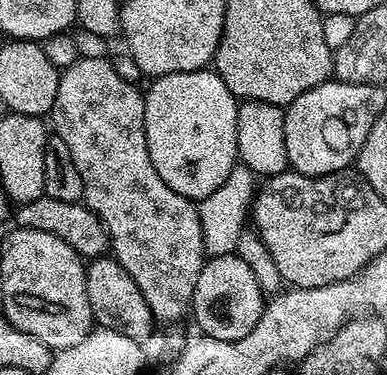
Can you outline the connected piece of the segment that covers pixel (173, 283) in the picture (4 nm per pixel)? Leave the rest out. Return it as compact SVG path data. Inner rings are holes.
M82 56L71 67L60 70L60 75L59 91L55 91L55 103L51 110L51 118L53 117L51 129L55 136L63 139L63 143L67 143L67 151L71 151L71 159L75 162L75 168L78 169L79 175L83 179L84 204L105 225L112 256L123 267L123 271L127 271L127 275L131 275L131 279L135 279L139 291L143 291L143 299L147 299L147 307L151 307L154 322L177 321L184 313L186 316L190 312L193 292L197 286L201 269L207 260L198 206L190 198L171 191L171 187L167 187L167 183L163 183L163 179L159 179L159 171L155 171L155 163L151 163L151 155L147 151L147 139L145 138L145 98L140 88L137 90L111 62L104 61L101 57Z

